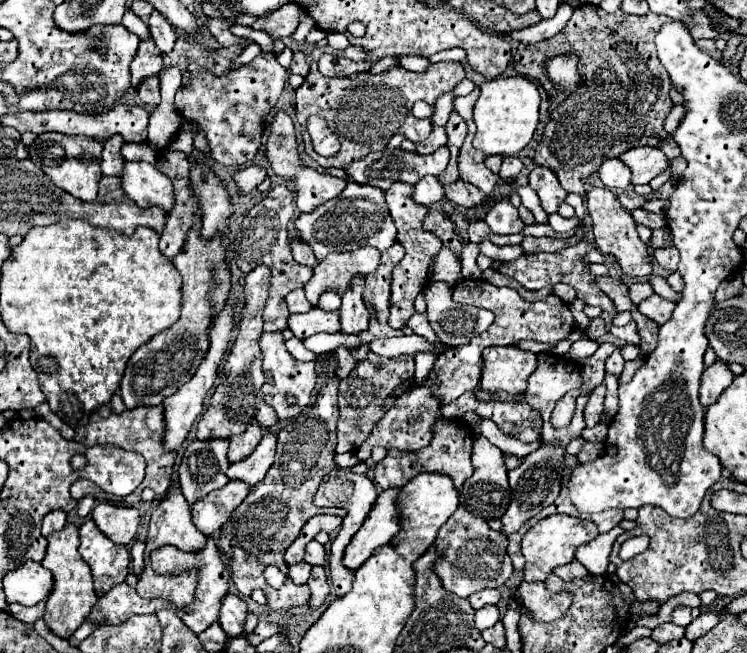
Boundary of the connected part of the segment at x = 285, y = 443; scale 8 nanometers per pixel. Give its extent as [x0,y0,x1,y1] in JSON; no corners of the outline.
[219,372,347,612]

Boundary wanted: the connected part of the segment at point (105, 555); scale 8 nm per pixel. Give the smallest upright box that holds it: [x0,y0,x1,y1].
[79,518,131,596]

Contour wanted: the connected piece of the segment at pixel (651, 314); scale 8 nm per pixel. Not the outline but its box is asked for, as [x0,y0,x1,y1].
[637,294,675,326]

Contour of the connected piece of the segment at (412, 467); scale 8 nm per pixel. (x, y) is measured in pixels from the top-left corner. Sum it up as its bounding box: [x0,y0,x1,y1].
[375,418,473,490]

